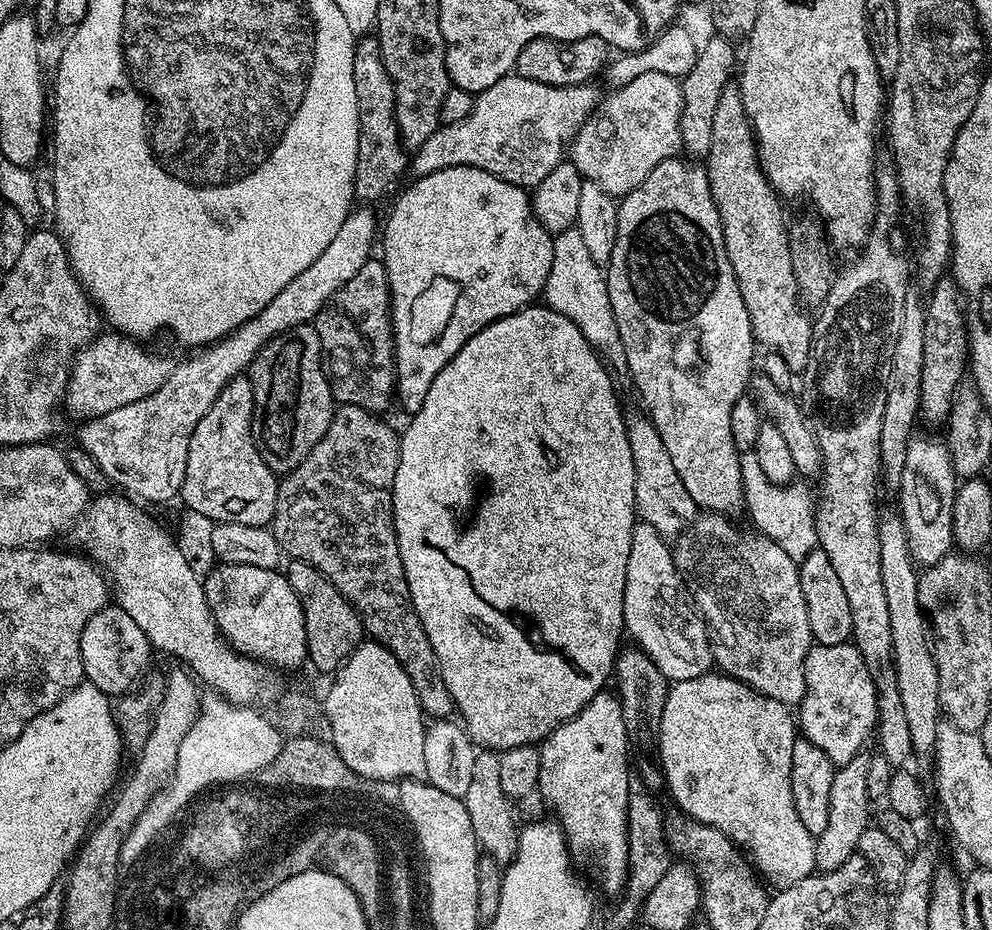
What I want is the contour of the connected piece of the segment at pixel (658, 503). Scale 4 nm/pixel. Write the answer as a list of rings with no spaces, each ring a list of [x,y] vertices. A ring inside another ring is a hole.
[[[629,415],[626,420],[636,475],[634,486],[636,515],[643,523],[654,526],[658,534],[662,534],[665,538],[676,538],[685,531],[684,523],[687,520],[692,522],[697,519],[698,509],[690,494],[686,494],[686,486],[682,486],[682,478],[678,478],[678,470],[674,470],[674,462],[670,462],[670,454],[666,454],[666,446],[662,446],[662,438],[658,438],[658,430],[647,415],[639,415]]]

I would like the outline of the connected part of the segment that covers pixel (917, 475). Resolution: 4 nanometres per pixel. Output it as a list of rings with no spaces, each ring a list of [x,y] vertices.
[[[913,435],[906,450],[906,466],[902,470],[900,487],[900,509],[898,515],[904,522],[906,542],[913,561],[917,565],[937,564],[943,556],[953,551],[952,519],[954,518],[954,498],[958,487],[958,477],[947,443],[932,436]]]

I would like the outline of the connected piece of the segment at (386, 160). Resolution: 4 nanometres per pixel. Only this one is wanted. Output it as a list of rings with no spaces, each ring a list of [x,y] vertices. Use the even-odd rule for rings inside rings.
[[[364,34],[356,41],[354,54],[354,90],[358,94],[360,141],[356,159],[355,199],[372,202],[406,170],[406,156],[400,142],[400,127],[396,121],[396,95],[390,74],[380,57],[380,44],[375,35]],[[364,36],[364,37],[363,37]],[[401,152],[401,153],[400,153]]]

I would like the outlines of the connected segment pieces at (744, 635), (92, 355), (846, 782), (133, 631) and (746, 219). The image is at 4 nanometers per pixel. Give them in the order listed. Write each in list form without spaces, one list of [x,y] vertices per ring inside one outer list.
[[[724,514],[701,515],[695,521],[696,529],[679,537],[680,549],[677,547],[672,554],[676,568],[690,589],[695,607],[708,629],[715,667],[723,675],[741,680],[764,696],[789,706],[799,705],[804,696],[806,654],[814,641],[810,618],[806,614],[806,598],[802,598],[797,561],[767,536],[740,536],[739,530],[728,520],[731,519]]]
[[[111,334],[104,336],[100,342],[98,340],[89,342],[76,353],[72,367],[68,373],[68,388],[64,392],[62,401],[63,407],[68,407],[70,411],[91,418],[101,416],[110,410],[118,410],[118,406],[130,406],[130,402],[138,402],[158,390],[166,378],[170,378],[174,364],[168,361],[164,356],[151,356],[143,348],[139,339],[123,334]]]
[[[861,750],[850,762],[839,765],[834,774],[834,783],[830,785],[830,818],[826,821],[826,830],[816,837],[816,866],[821,873],[838,870],[842,862],[846,862],[858,852],[858,838],[870,827],[868,820],[868,791],[866,790],[866,774],[870,774],[872,756]]]
[[[119,606],[103,608],[89,618],[82,630],[80,649],[87,683],[98,686],[98,690],[102,690],[109,698],[120,698],[133,691],[141,677],[149,671],[148,663],[154,655],[152,643],[148,641],[146,634],[142,634],[142,629],[134,623],[134,618],[130,618],[130,614],[126,614],[126,610],[122,610]]]
[[[739,87],[725,88],[722,98],[718,100],[718,111],[714,114],[714,134],[710,137],[706,167],[712,197],[718,206],[722,222],[726,254],[730,258],[730,266],[734,266],[734,274],[742,290],[742,302],[746,302],[746,314],[750,314],[752,332],[765,349],[782,354],[782,358],[786,358],[792,373],[799,373],[805,367],[806,361],[812,357],[814,324],[811,319],[808,321],[804,317],[804,312],[800,309],[802,297],[796,285],[794,266],[790,258],[788,228],[786,223],[784,224],[784,208],[780,205],[782,200],[760,165],[756,133],[752,131],[752,120],[747,114]]]

